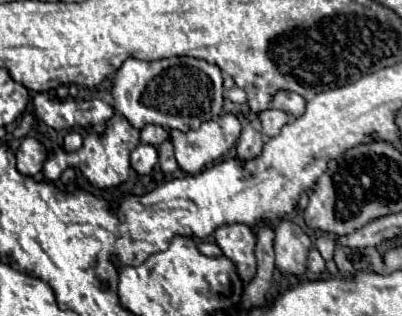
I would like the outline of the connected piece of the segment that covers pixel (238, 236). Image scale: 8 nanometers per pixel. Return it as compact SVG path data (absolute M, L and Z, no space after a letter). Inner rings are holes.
M241 223L221 225L215 231L215 241L223 249L225 257L229 257L235 263L241 281L247 285L257 273L255 233Z

